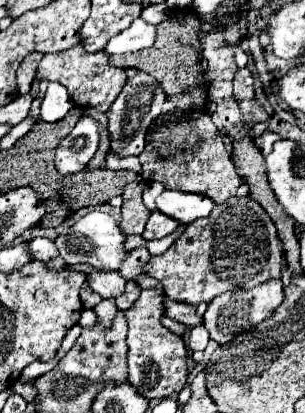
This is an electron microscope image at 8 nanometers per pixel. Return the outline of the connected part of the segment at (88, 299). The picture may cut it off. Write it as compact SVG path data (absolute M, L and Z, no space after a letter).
M88 284L82 286L82 290L80 290L80 298L82 298L84 308L94 308L94 306L100 302L100 294L96 294L94 290L90 290Z

